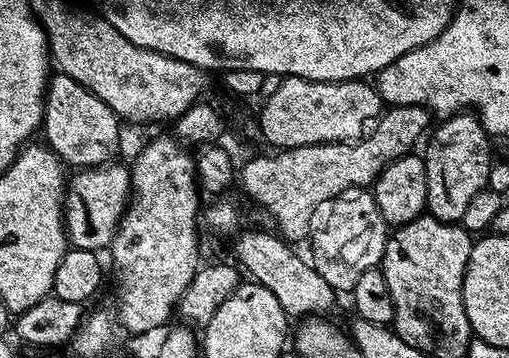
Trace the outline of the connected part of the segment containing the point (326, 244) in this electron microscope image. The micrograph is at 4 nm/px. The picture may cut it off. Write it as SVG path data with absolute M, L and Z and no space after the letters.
M367 189L340 195L339 198L322 200L310 216L307 241L312 242L310 261L316 271L337 292L350 292L362 276L362 272L375 270L384 259L390 227L384 221L378 204Z

